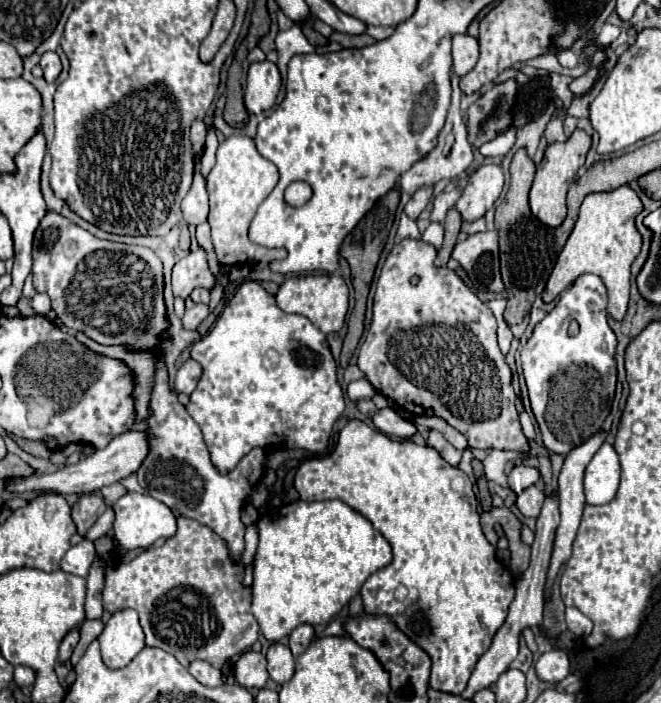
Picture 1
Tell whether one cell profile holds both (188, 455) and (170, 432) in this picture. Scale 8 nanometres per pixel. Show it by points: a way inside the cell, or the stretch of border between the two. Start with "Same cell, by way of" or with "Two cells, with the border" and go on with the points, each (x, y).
Same cell, by way of (193, 450)

